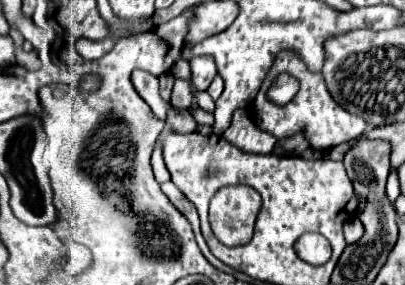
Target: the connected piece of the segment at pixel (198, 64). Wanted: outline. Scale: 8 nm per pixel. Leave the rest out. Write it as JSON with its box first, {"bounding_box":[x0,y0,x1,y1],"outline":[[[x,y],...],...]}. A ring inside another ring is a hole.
{"bounding_box":[189,56,217,92],"outline":[[[199,56],[191,60],[191,80],[189,82],[193,90],[199,90],[199,92],[207,90],[215,74],[217,70],[215,70],[213,60],[209,60],[209,56]]]}

